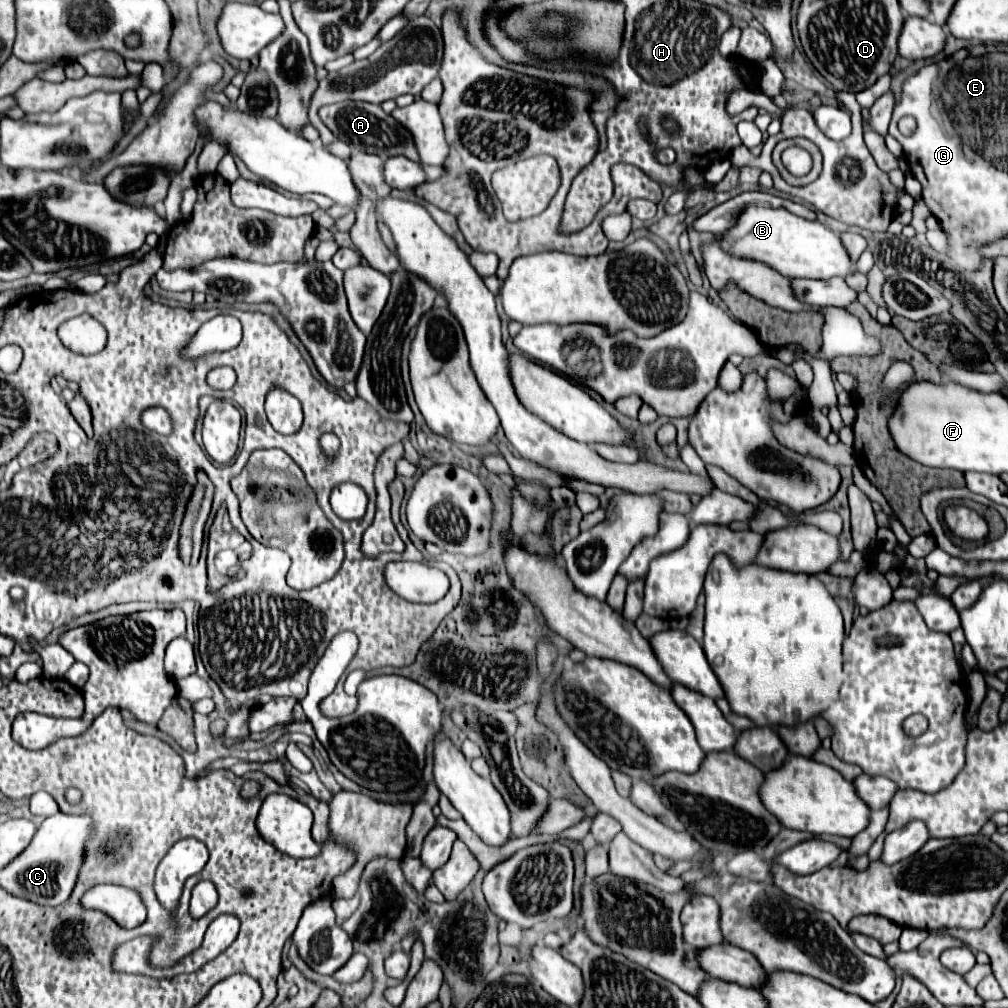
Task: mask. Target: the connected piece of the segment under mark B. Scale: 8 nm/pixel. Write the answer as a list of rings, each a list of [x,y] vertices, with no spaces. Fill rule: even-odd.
[[[750,206],[742,212],[738,224],[720,236],[724,248],[732,254],[764,262],[786,278],[830,280],[834,276],[846,278],[856,272],[854,260],[834,230],[818,220],[804,220],[782,208]]]

